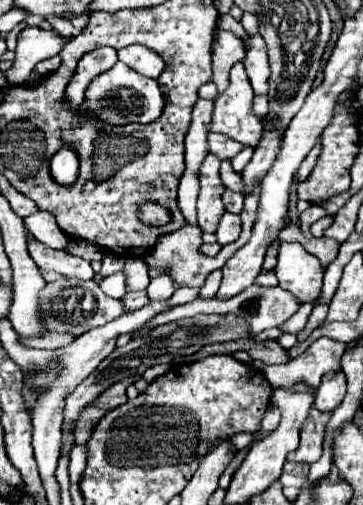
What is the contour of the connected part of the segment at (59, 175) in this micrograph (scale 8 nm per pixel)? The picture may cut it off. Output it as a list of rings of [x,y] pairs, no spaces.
[[[67,146],[61,148],[51,160],[51,174],[57,184],[73,186],[79,176],[79,160],[75,151]]]

